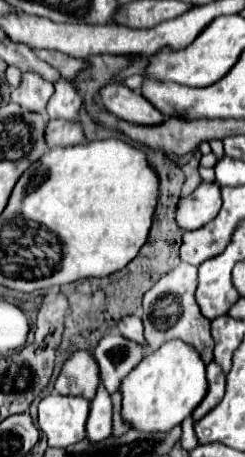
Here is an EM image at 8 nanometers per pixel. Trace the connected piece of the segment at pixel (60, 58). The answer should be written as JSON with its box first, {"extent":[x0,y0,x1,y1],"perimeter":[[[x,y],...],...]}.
{"extent":[34,49,86,79],"perimeter":[[[34,49],[34,53],[36,53],[40,59],[44,59],[46,63],[50,63],[52,67],[56,67],[56,69],[62,73],[62,77],[66,77],[66,79],[74,79],[74,77],[76,77],[76,73],[78,73],[80,69],[84,69],[84,67],[86,67],[82,61],[78,61],[78,59],[70,57],[70,55],[62,53],[62,51]]]}

